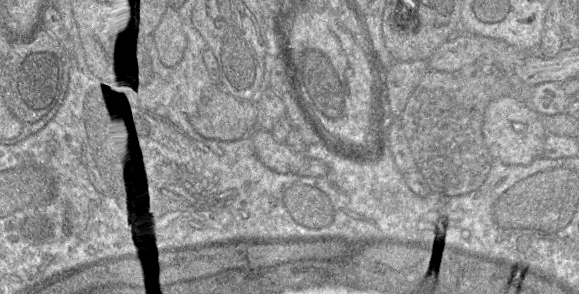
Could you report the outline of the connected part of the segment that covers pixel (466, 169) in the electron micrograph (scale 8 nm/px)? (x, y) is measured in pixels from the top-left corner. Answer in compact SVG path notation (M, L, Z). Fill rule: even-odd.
M471 64L455 72L425 73L399 118L418 170L432 192L458 196L473 192L484 183L494 160L483 139L484 112L492 100L501 96L514 96L514 89L498 65Z

